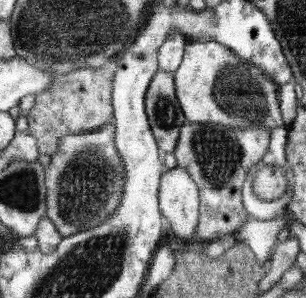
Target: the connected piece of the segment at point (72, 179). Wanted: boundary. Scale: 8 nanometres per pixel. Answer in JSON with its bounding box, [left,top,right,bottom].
[45,121,125,237]

